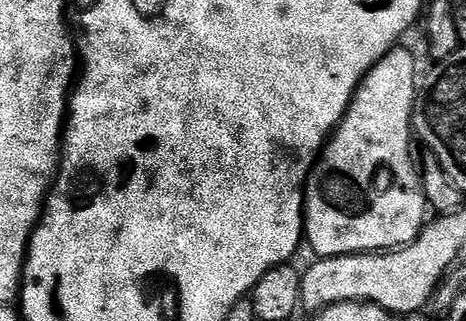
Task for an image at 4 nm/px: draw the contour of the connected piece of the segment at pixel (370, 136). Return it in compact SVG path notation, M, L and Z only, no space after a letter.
M405 46L391 48L385 56L377 62L369 72L364 75L363 80L356 87L356 92L352 95L352 103L349 104L344 119L336 125L331 136L328 137L319 157L318 162L312 165L311 172L304 182L304 235L306 244L313 248L317 257L325 256L353 256L355 252L383 252L393 248L402 248L405 244L414 242L418 234L424 229L426 223L426 209L428 203L424 197L424 187L420 181L420 169L417 157L412 157L412 140L414 144L414 129L412 126L412 110L416 106L418 95L418 76L416 80L416 60L412 57L412 52Z

